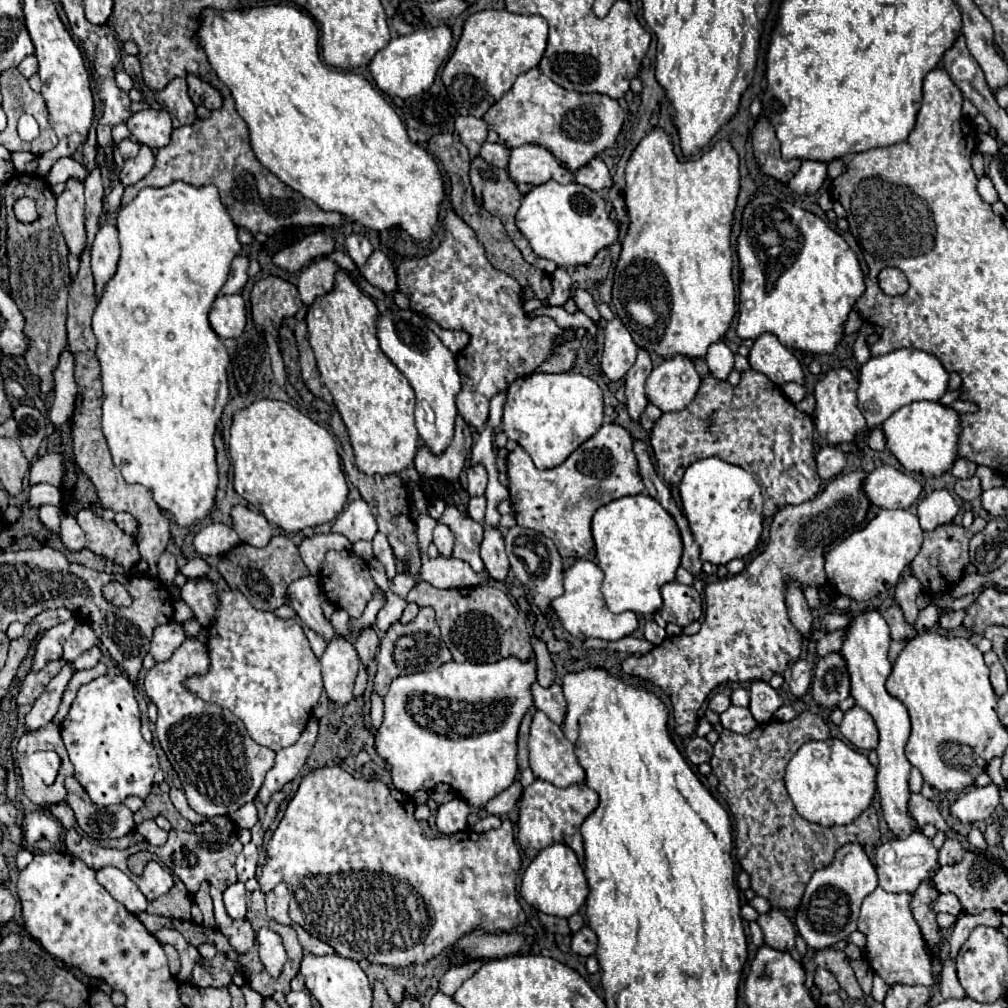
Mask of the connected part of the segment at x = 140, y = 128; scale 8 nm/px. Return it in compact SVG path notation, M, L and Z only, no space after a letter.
M142 109L128 119L130 133L150 149L160 149L170 143L172 117L164 109Z

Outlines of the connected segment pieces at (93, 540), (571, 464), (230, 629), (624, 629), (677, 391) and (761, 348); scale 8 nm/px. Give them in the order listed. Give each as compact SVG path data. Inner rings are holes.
M82 509L78 515L76 519L86 533L88 549L98 555L104 555L114 563L120 563L126 569L132 569L140 561L136 539L126 535L114 521L104 521L88 509Z
M604 423L594 437L582 443L558 467L538 469L522 447L516 447L508 455L506 465L516 523L520 527L540 531L556 543L562 557L572 559L582 559L594 547L590 521L598 507L614 499L644 491L638 463L632 451L632 437L624 427L616 423Z
M226 589L220 591L220 607L216 611L216 621L208 627L206 647L210 653L210 671L202 677L188 679L186 687L204 701L230 709L244 721L250 737L256 743L272 751L280 751L296 743L322 693L320 663L308 645L302 625L296 619L278 619L272 613L258 611L240 591Z
M576 561L572 567L564 571L564 595L552 601L556 615L562 621L562 627L576 639L604 639L618 641L622 637L632 635L638 629L638 617L632 611L624 611L614 615L602 597L602 581L604 573L592 561Z
M682 355L662 361L652 369L646 379L646 395L652 405L660 411L680 411L684 409L700 389L700 375L694 363Z
M770 333L754 341L748 361L754 371L766 375L768 379L772 379L772 383L780 387L784 383L804 385L804 371L800 361Z

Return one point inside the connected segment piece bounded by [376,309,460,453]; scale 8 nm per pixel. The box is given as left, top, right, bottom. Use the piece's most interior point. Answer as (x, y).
(430, 368)

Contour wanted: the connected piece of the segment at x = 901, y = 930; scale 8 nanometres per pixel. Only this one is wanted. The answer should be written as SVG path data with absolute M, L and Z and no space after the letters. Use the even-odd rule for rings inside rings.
M876 887L864 899L858 919L858 931L866 937L864 957L874 973L878 973L888 985L904 983L940 987L940 975L932 971L932 951L928 951L928 943L924 943L924 935L912 915L910 901L910 893L888 893L882 887Z

